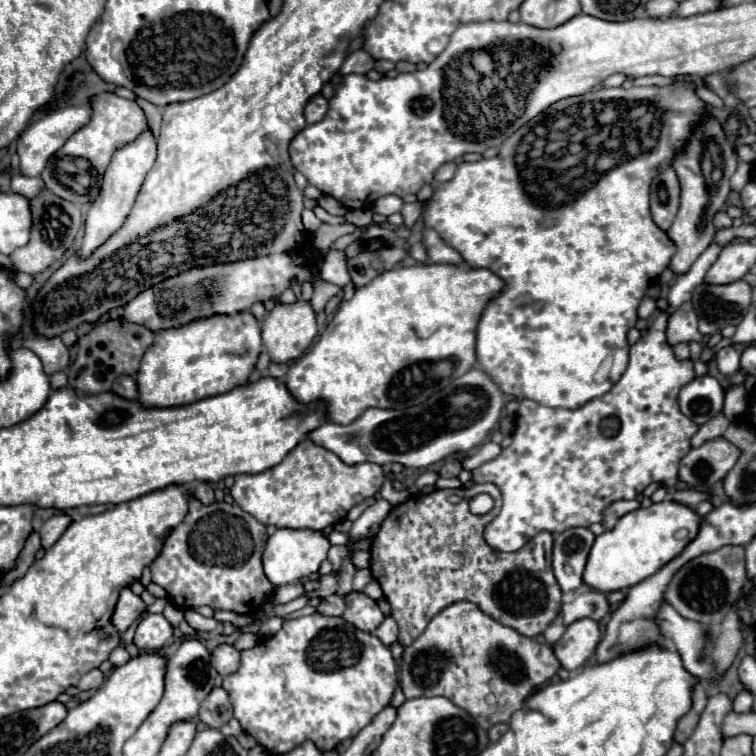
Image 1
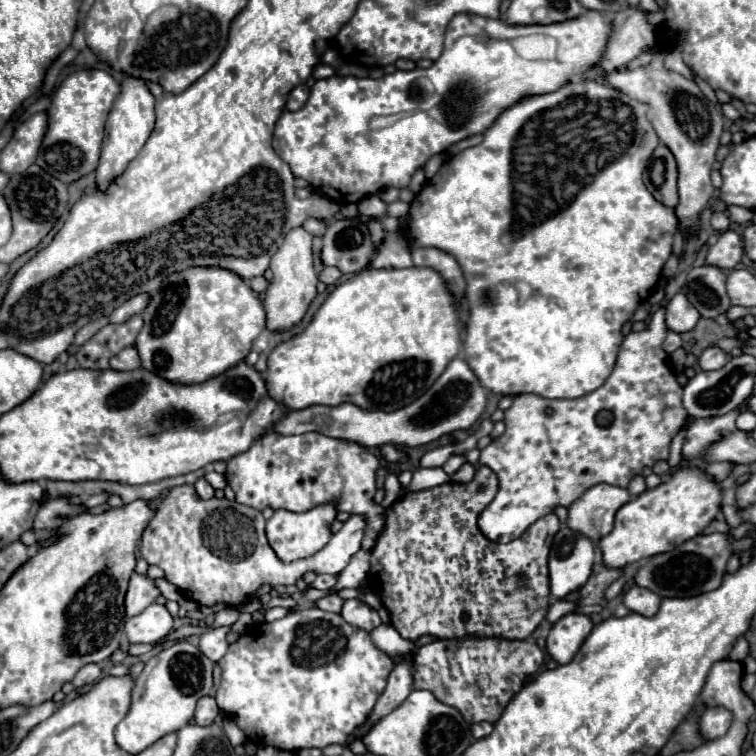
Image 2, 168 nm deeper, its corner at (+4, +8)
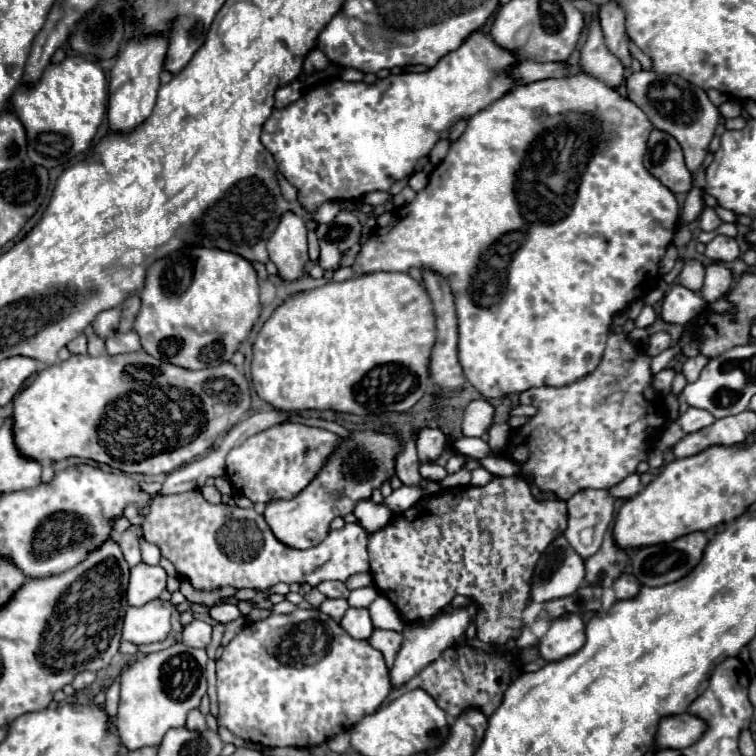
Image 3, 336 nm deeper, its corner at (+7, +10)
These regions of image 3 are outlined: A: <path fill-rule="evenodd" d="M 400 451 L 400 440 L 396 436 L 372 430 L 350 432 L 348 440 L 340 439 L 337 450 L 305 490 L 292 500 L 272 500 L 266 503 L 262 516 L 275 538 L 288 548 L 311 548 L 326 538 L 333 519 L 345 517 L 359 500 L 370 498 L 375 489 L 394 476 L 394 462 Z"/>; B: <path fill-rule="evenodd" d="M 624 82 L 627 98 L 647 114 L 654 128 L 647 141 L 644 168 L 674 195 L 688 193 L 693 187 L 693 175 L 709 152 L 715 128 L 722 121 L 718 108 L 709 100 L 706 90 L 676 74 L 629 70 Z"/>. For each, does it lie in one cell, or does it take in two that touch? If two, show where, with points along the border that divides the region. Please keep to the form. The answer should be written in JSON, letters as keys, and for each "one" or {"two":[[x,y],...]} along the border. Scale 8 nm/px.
{"A":"one","B":{"two":[[654,129],[665,131],[676,141],[682,152],[684,165],[692,175]]}}

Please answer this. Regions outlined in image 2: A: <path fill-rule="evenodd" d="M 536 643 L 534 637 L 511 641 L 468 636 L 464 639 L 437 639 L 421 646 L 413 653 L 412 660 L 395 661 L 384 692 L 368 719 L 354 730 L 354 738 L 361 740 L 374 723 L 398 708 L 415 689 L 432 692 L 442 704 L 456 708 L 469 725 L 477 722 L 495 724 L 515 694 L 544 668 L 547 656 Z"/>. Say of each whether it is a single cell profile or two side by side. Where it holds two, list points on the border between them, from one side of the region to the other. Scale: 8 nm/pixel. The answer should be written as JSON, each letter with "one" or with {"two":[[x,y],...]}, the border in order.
{"A":{"two":[[413,659],[411,664],[413,686],[415,688]]}}

